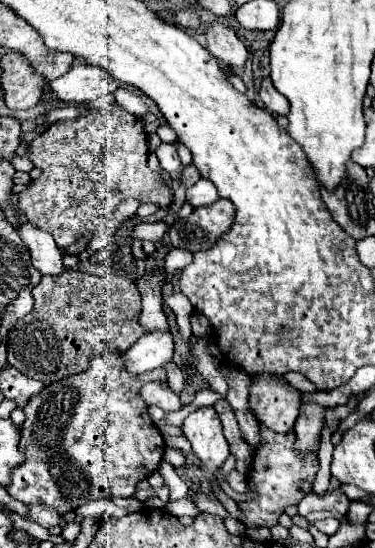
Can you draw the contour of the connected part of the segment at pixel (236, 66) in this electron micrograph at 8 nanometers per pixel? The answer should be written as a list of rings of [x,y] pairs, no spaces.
[[[213,22],[207,28],[207,50],[233,70],[243,70],[249,56],[237,34],[219,22]]]

